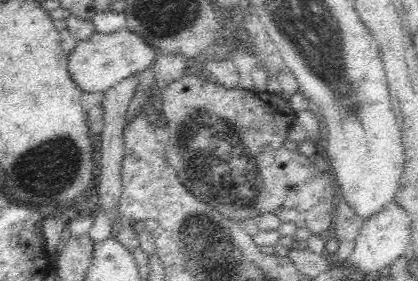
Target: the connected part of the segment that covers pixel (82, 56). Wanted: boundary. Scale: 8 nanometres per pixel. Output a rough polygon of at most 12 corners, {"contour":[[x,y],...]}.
{"contour":[[123,29],[77,41],[67,67],[81,91],[105,91],[153,63]]}

